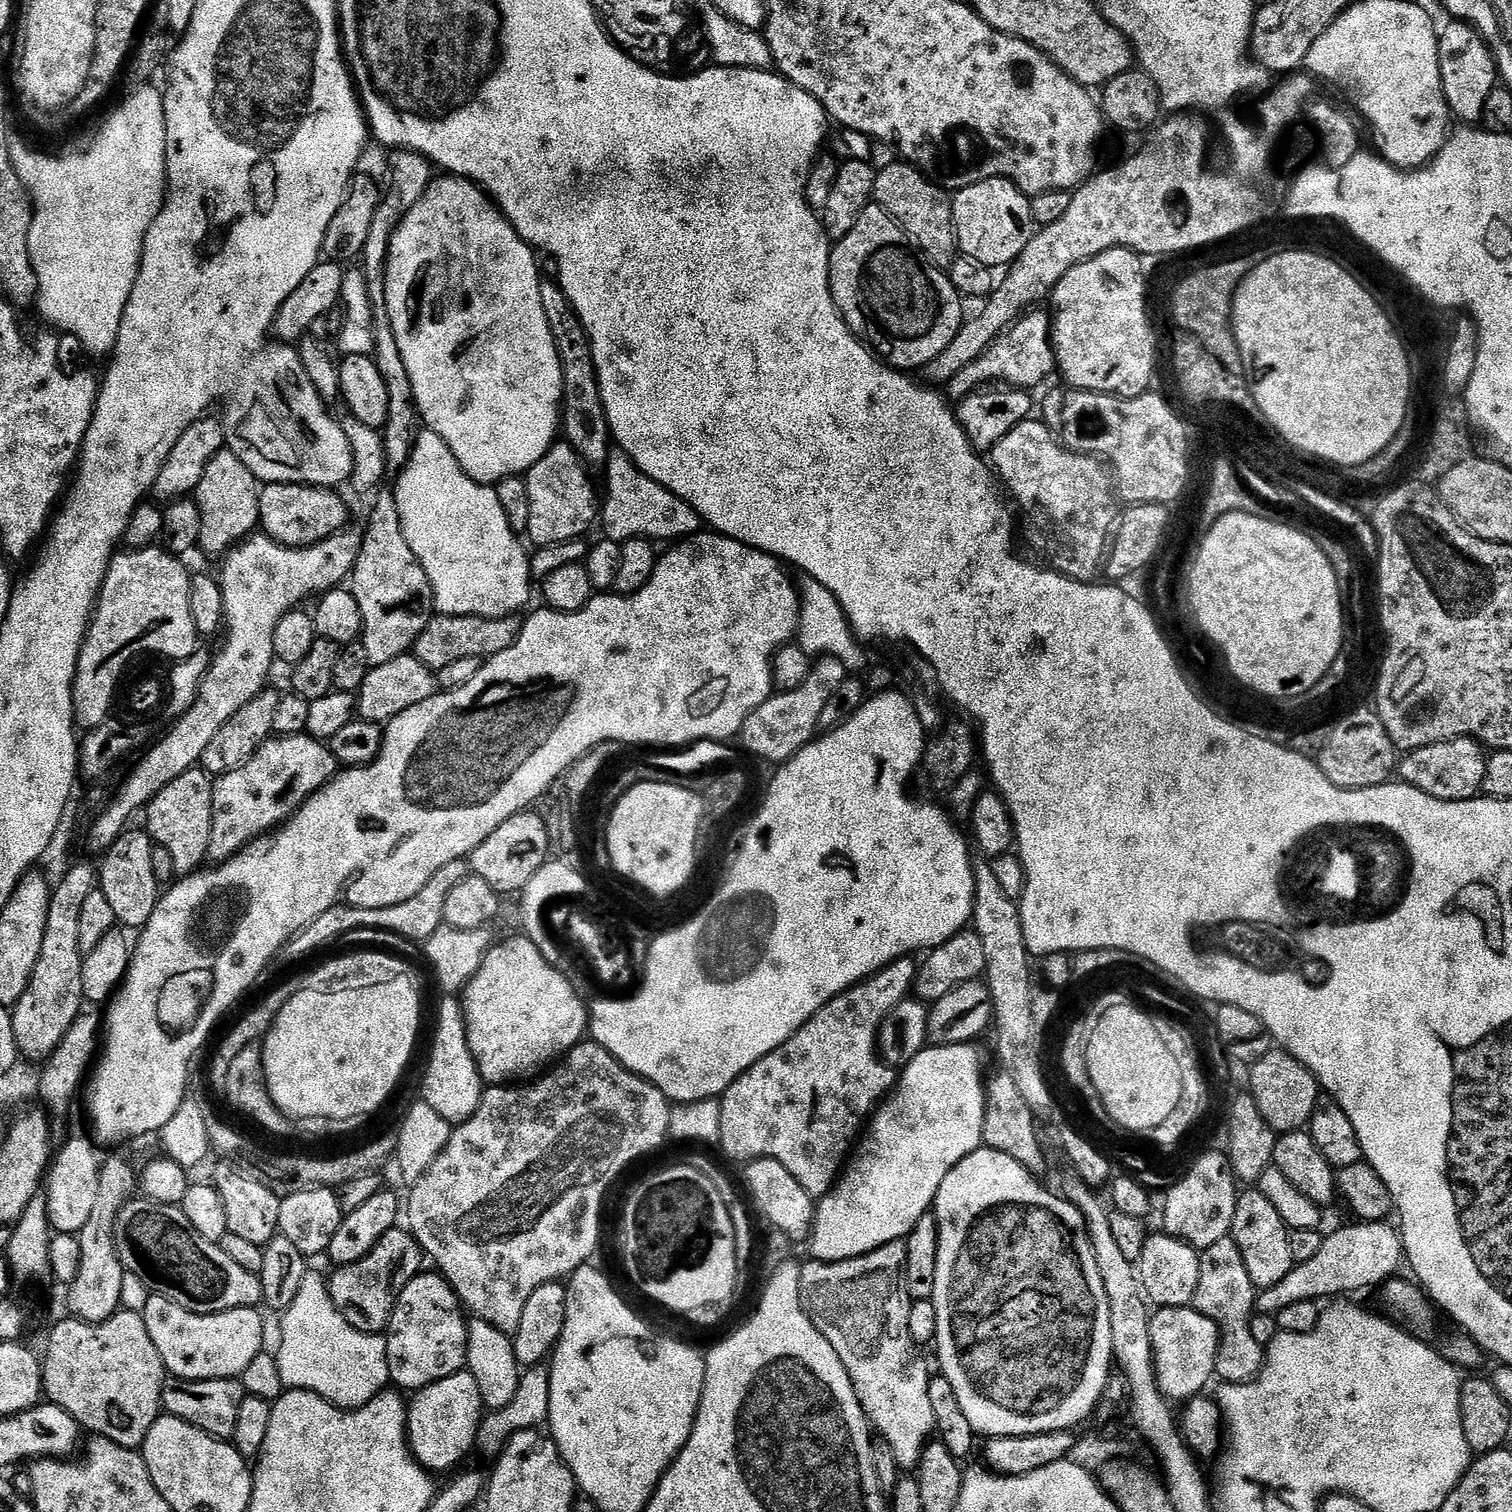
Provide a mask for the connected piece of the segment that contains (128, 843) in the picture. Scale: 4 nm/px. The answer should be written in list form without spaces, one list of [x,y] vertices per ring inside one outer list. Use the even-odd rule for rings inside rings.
[[[125,830],[102,856],[98,864],[98,888],[106,894],[114,909],[117,925],[143,930],[160,901],[162,886],[154,878],[154,841],[147,831]]]

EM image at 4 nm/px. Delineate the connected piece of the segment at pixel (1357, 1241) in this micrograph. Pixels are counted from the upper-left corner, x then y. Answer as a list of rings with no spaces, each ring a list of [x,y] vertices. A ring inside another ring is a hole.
[[[1352,1222],[1349,1228],[1340,1228],[1337,1232],[1328,1232],[1322,1242],[1322,1250],[1310,1262],[1302,1262],[1292,1267],[1290,1274],[1278,1282],[1278,1286],[1263,1289],[1256,1298],[1256,1312],[1261,1316],[1275,1316],[1276,1313],[1286,1310],[1294,1302],[1327,1301],[1329,1298],[1344,1298],[1347,1292],[1360,1292],[1363,1288],[1379,1289],[1385,1280],[1393,1279],[1405,1263],[1404,1242],[1395,1227],[1391,1228],[1388,1222]]]

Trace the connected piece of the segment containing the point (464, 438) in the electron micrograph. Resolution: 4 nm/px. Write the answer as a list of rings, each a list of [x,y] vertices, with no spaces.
[[[447,174],[439,178],[433,179],[418,202],[404,213],[389,240],[385,266],[385,304],[423,427],[438,434],[438,438],[450,446],[454,458],[458,458],[469,478],[477,480],[479,484],[492,486],[508,476],[523,477],[557,443],[562,428],[562,362],[558,358],[558,346],[554,346],[554,334],[550,334],[550,322],[546,322],[546,310],[542,310],[542,275],[536,265],[537,253],[475,185]]]

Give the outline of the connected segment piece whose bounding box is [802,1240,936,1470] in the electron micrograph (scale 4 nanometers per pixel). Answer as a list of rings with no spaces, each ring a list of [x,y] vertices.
[[[896,1240],[871,1253],[867,1257],[868,1273],[856,1276],[853,1280],[832,1280],[813,1292],[805,1291],[802,1299],[804,1310],[812,1319],[812,1325],[820,1331],[834,1346],[838,1358],[842,1358],[842,1366],[852,1379],[858,1402],[864,1407],[867,1423],[876,1428],[879,1435],[890,1442],[890,1450],[894,1452],[896,1465],[901,1470],[912,1470],[919,1465],[924,1447],[930,1443],[936,1423],[934,1409],[930,1407],[930,1371],[919,1356],[918,1345],[910,1334],[910,1314],[914,1303],[910,1290],[906,1290],[906,1250],[904,1240]]]

